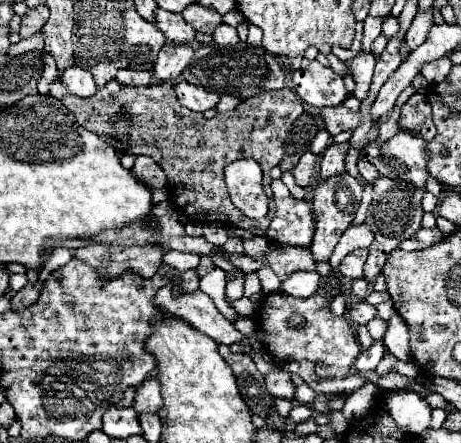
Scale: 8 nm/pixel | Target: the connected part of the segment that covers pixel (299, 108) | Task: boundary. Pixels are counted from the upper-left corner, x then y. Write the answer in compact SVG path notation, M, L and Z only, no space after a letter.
M59 77L50 84L50 95L57 96L75 114L75 120L85 130L95 132L115 150L125 150L135 144L155 144L163 156L160 165L171 186L171 200L175 208L191 222L229 222L237 228L249 230L255 236L265 236L275 216L275 206L269 206L269 214L261 220L243 218L243 214L235 210L228 195L223 182L223 168L239 160L241 156L255 158L263 170L265 194L273 198L273 180L269 178L269 172L283 160L285 138L291 132L293 122L303 114L303 100L291 88L271 90L245 100L231 112L219 112L215 118L207 120L179 106L179 100L173 92L173 84L169 82L159 82L145 88L129 86L129 94L123 94L124 87L125 85L117 80L111 80L107 86L97 90L95 96L85 100L69 94Z

